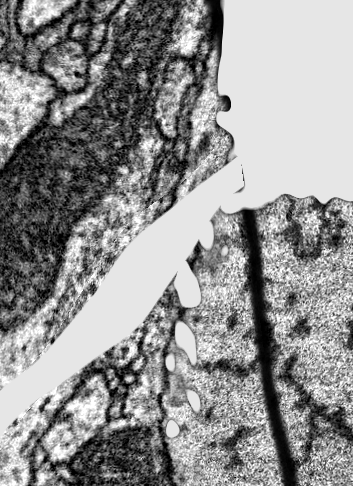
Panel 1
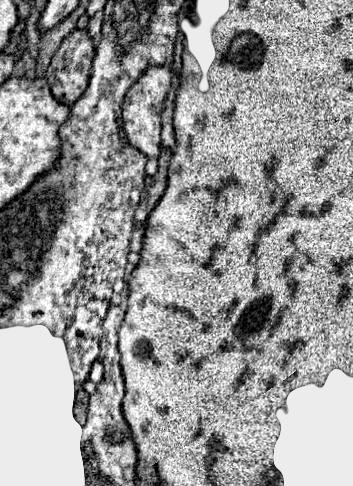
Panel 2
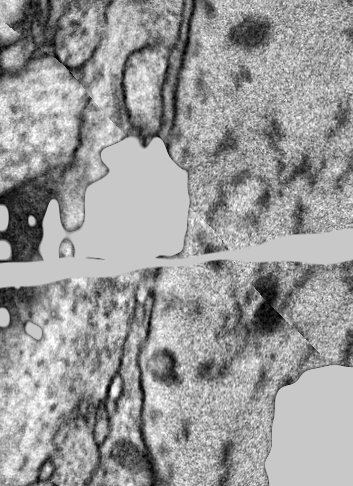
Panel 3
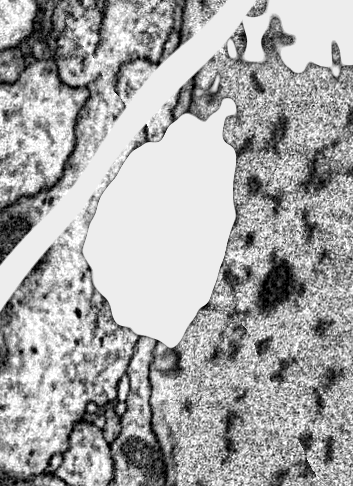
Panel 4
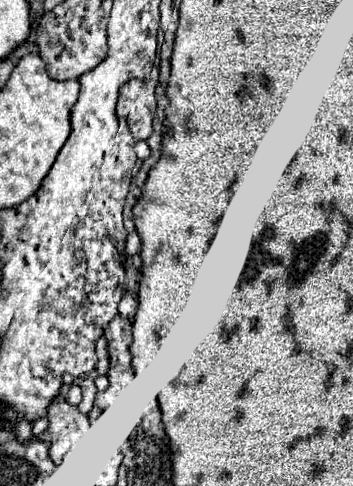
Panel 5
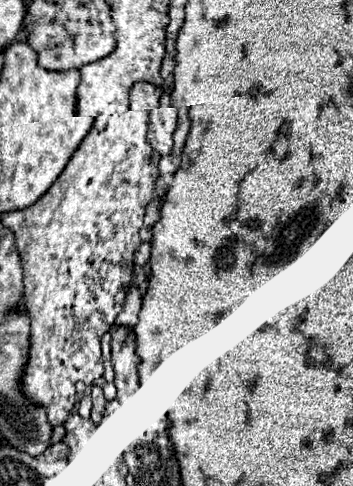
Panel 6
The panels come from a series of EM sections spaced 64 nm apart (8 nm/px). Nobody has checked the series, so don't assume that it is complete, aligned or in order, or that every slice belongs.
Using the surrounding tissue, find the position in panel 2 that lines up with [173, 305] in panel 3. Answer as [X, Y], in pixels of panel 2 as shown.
[149, 298]

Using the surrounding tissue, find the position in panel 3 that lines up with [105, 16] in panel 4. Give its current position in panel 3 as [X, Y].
[113, 5]

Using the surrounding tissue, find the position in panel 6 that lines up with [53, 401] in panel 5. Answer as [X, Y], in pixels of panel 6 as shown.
[66, 408]

